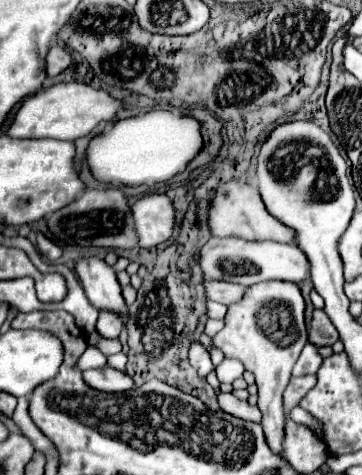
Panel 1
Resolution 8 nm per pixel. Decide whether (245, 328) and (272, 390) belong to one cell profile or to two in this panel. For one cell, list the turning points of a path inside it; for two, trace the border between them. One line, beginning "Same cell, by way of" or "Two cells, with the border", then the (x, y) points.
Same cell, by way of (262, 359)

